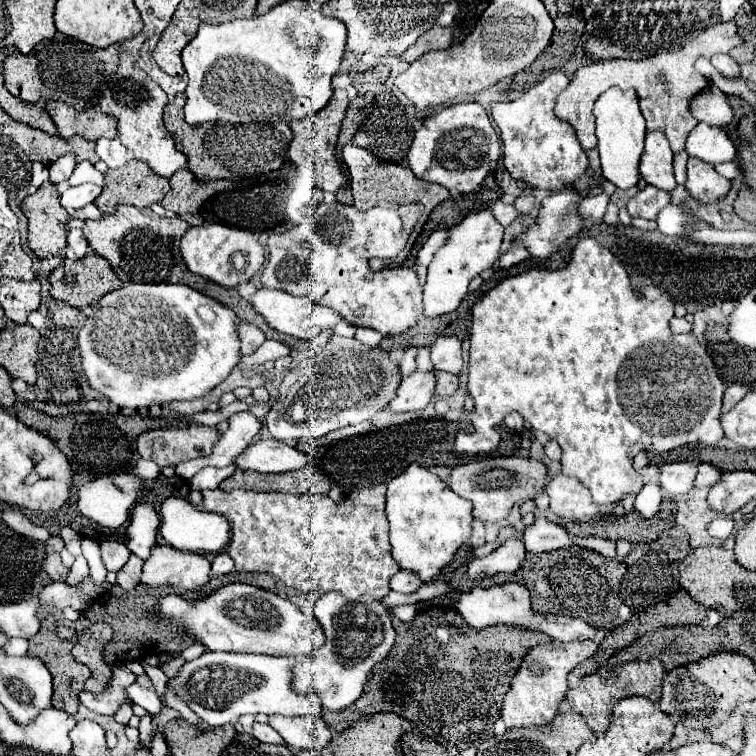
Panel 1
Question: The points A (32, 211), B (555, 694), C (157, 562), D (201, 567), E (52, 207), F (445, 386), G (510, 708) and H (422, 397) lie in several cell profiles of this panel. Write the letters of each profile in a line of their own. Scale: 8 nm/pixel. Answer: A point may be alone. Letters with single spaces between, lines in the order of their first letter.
A E
B G
C D
F
H

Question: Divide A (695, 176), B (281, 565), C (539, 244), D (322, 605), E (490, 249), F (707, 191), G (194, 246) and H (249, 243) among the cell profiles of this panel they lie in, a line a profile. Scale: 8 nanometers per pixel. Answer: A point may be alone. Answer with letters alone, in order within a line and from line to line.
A F
B
C
D
E
G H

